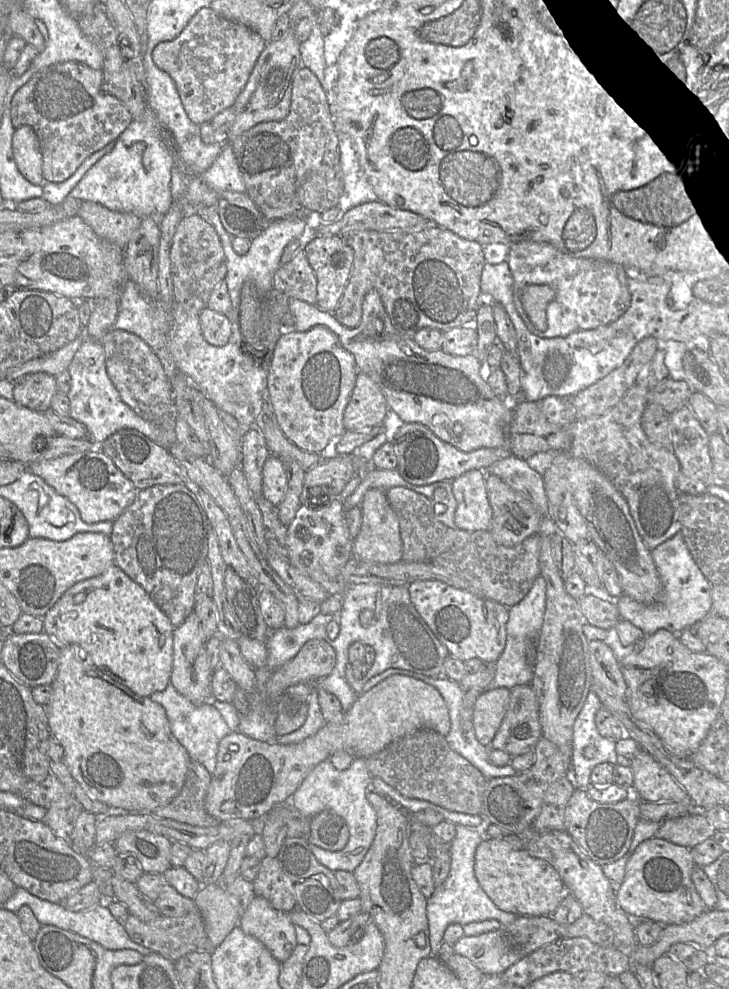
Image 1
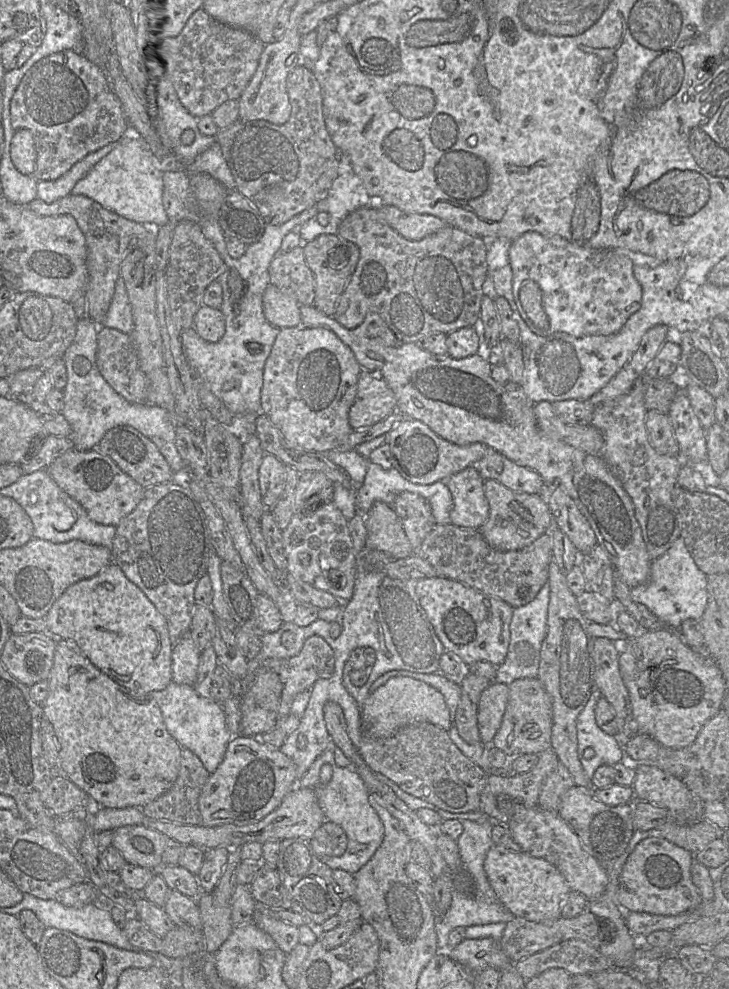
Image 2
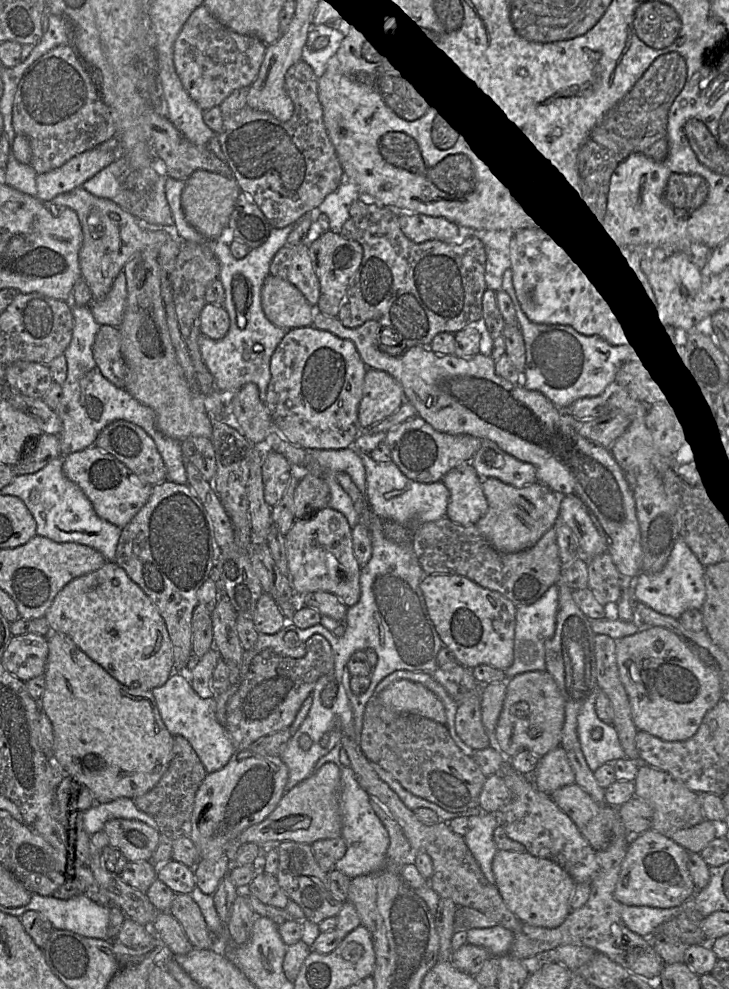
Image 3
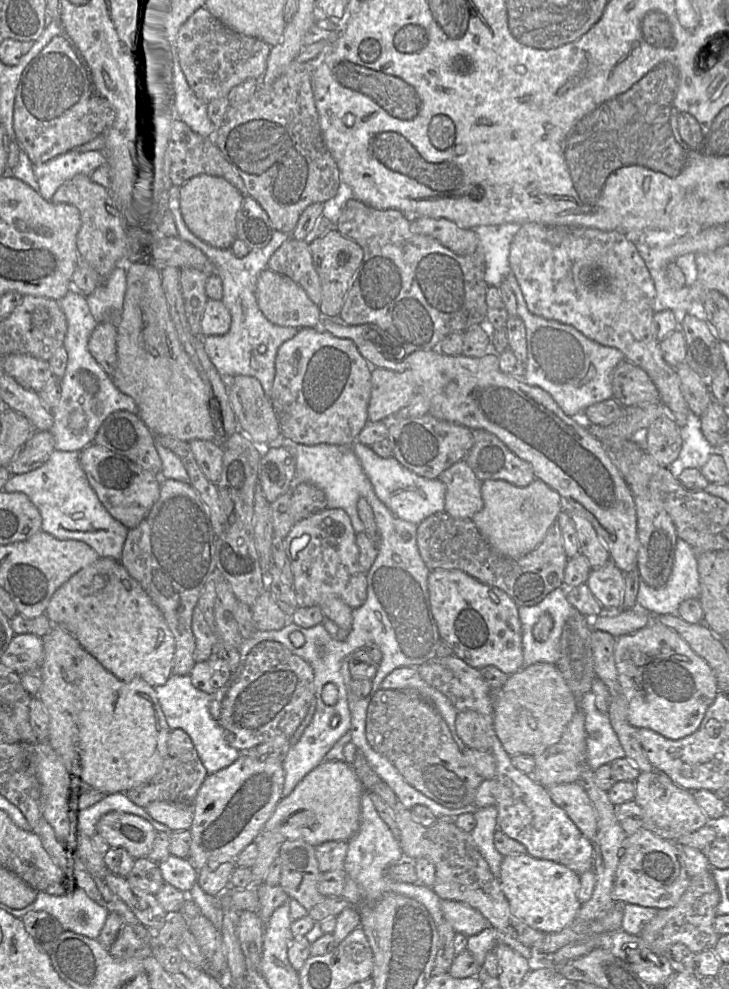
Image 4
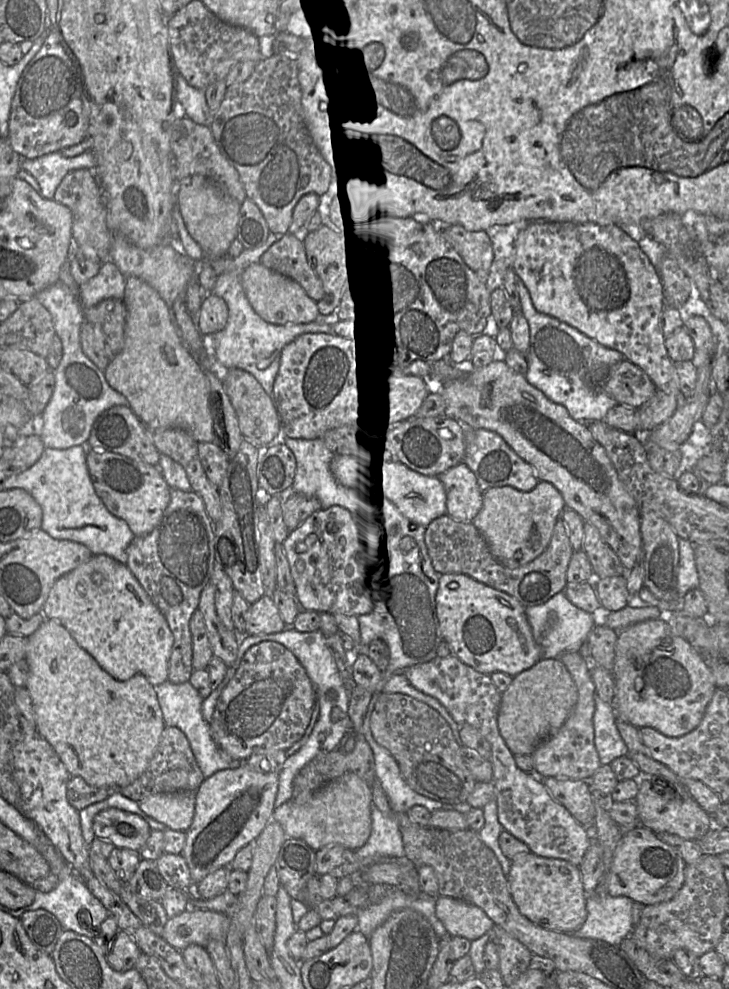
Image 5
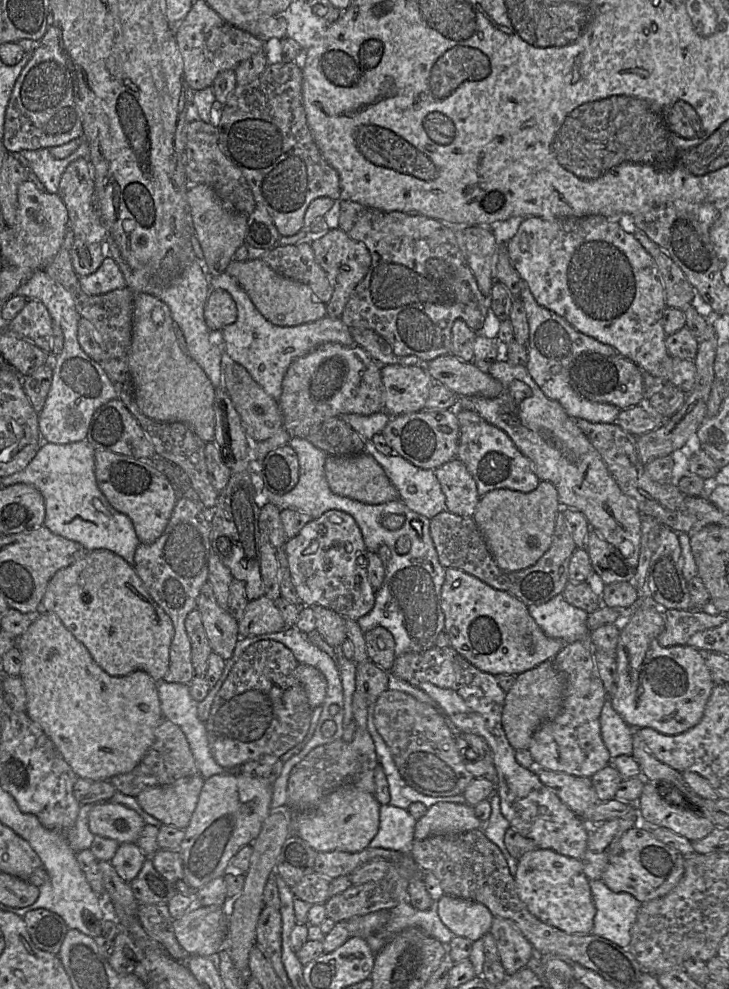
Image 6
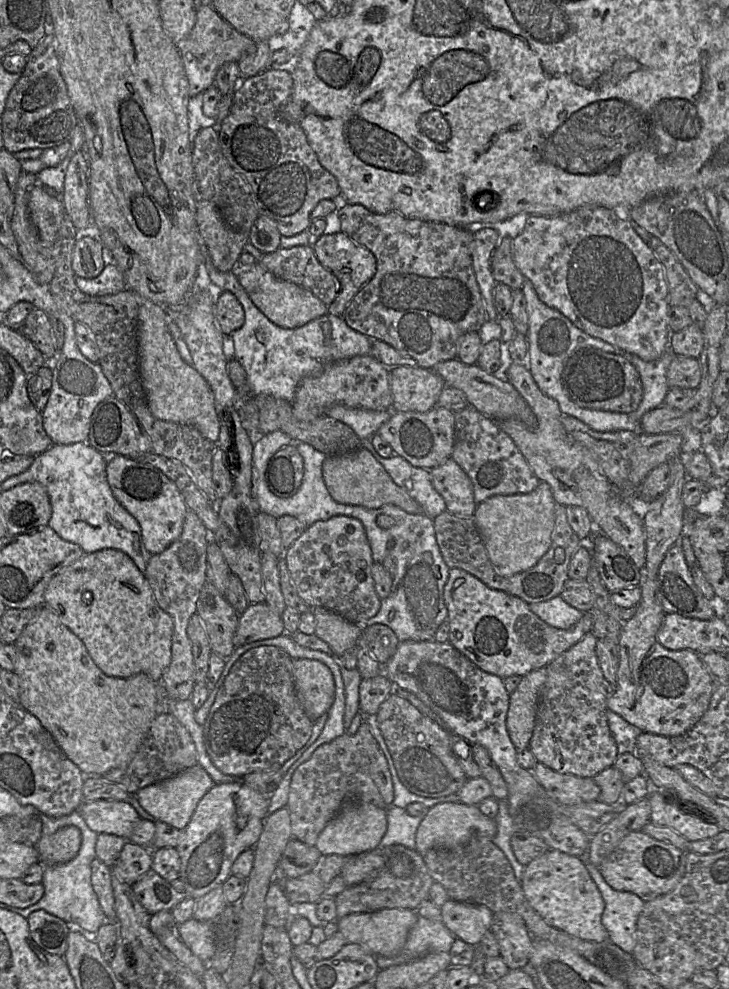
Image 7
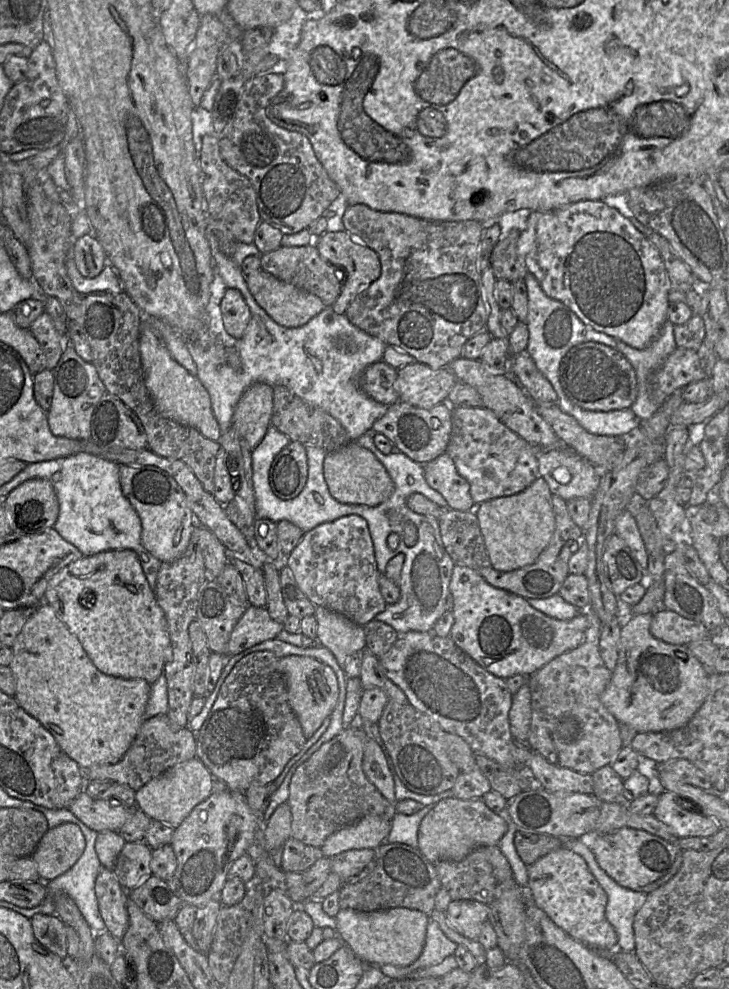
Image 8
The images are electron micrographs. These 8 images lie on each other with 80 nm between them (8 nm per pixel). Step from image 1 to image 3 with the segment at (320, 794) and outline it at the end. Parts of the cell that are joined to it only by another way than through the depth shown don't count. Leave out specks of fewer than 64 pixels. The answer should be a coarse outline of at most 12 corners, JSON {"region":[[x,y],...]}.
{"region":[[339,742],[318,760],[340,769],[347,851],[334,868],[353,879],[385,866],[389,835]]}

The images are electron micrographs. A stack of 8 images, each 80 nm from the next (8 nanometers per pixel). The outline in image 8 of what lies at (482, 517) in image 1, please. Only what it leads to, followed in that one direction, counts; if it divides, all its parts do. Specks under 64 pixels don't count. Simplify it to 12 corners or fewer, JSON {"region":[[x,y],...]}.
{"region":[[446,452],[425,464],[427,484],[449,509],[476,508]]}

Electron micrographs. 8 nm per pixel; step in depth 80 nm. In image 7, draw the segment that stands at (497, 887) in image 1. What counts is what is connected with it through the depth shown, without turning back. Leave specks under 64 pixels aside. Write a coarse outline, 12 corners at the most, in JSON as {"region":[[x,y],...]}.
{"region":[[549,849],[520,886],[549,926],[608,940],[582,857]]}

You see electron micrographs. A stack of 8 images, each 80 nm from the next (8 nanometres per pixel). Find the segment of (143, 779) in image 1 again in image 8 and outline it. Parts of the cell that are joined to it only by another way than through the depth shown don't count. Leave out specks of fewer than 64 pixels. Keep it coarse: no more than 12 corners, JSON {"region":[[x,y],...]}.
{"region":[[45,602],[16,637],[19,706],[82,770],[119,762],[151,685],[100,672]]}

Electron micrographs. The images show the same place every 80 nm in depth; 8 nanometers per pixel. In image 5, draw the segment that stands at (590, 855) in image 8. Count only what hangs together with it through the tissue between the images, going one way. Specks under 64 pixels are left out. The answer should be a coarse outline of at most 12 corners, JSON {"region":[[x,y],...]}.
{"region":[[587,895],[574,936],[618,946],[633,931],[633,901]]}

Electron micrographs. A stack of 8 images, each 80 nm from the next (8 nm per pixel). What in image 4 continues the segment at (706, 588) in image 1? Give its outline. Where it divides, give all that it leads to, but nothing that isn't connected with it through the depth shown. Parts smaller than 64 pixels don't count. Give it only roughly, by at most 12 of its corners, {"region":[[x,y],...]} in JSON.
{"region":[[678,538],[664,586],[640,580],[636,602],[677,615],[701,593],[698,552]]}

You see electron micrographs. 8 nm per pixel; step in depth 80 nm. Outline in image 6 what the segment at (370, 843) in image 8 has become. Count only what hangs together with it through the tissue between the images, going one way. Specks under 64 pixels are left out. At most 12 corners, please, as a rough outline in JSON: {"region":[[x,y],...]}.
{"region":[[343,785],[292,834],[317,852],[358,852],[379,829],[374,794]]}

